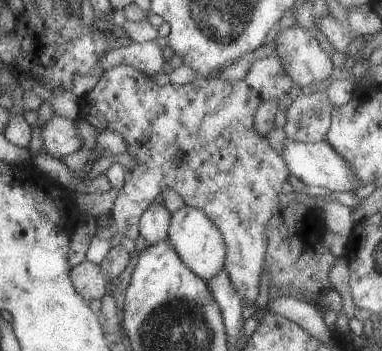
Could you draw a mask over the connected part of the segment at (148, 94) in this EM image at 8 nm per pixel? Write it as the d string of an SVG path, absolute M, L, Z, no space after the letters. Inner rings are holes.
M277 52L255 60L251 66L246 67L246 73L243 80L232 84L214 75L207 79L196 78L187 85L167 84L158 87L153 78L138 72L134 67L116 65L102 73L96 86L87 95L79 97L79 116L87 124L94 125L98 132L105 129L117 131L127 142L128 153L138 162L133 169L127 170L124 186L114 201L111 215L117 223L117 231L135 241L140 235L143 212L161 191L167 188L175 190L183 197L185 205L203 210L220 229L227 248L225 270L237 293L248 306L253 304L260 291L268 244L266 225L279 210L277 193L281 192L281 186L288 181L290 174L283 156L271 148L267 138L255 133L254 115L261 104L272 99L280 100L294 86L294 82L287 75ZM178 152L187 158L185 170L181 169L179 160L174 162L174 154Z

